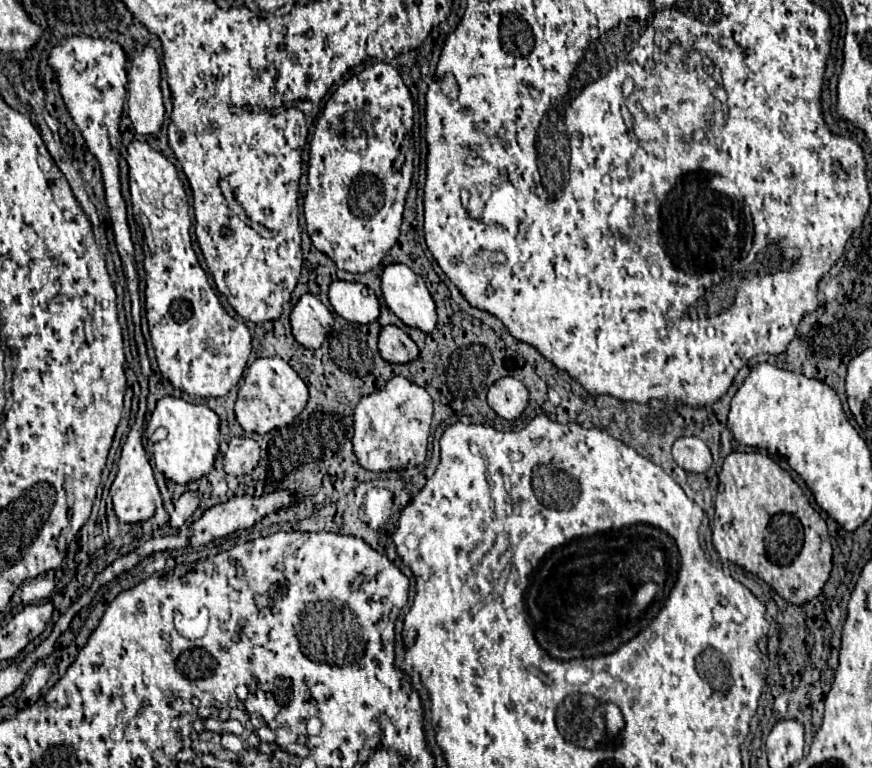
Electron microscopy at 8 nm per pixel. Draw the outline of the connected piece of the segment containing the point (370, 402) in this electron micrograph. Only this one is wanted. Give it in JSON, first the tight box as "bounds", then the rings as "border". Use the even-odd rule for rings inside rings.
{"bounds":[352,376,434,472],"border":[[[402,376],[388,380],[386,388],[378,394],[364,396],[354,410],[352,444],[358,462],[372,472],[402,470],[424,464],[432,412],[434,408],[430,394],[422,386],[416,386]]]}

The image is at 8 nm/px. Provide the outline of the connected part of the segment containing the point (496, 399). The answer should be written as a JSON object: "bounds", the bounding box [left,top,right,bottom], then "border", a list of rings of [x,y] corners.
{"bounds":[488,378,528,420],"border":[[[500,378],[488,390],[488,404],[498,416],[516,420],[528,406],[528,390],[516,378]]]}

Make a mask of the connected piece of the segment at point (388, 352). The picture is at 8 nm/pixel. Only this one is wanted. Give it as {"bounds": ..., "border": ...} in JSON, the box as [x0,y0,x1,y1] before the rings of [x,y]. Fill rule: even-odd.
{"bounds":[378,326,418,364],"border":[[[386,326],[380,332],[378,348],[384,360],[390,364],[408,364],[418,358],[418,346],[414,340],[396,326]]]}

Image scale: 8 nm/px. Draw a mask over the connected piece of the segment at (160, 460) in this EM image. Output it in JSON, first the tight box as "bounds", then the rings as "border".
{"bounds":[145,396,220,484],"border":[[[164,396],[158,400],[154,412],[151,413],[145,432],[151,435],[160,426],[168,428],[168,436],[166,440],[154,444],[154,464],[158,472],[162,472],[168,480],[178,484],[186,484],[210,472],[220,442],[216,412],[212,412],[208,406],[202,404],[192,404],[182,398]]]}

